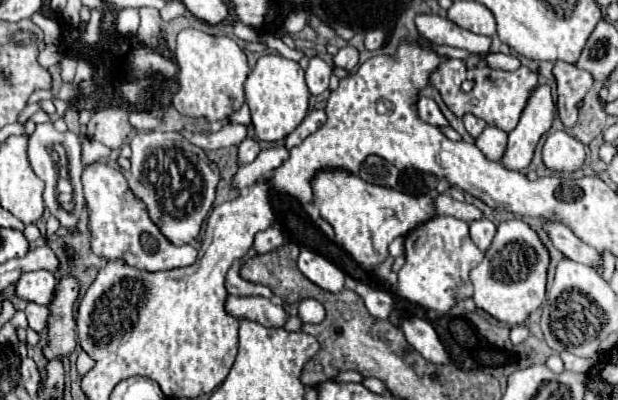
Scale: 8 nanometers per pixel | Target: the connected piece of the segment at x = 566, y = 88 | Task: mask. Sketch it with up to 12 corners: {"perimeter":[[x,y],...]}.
{"perimeter":[[564,61],[554,63],[556,107],[564,127],[578,119],[576,103],[594,79]]}

